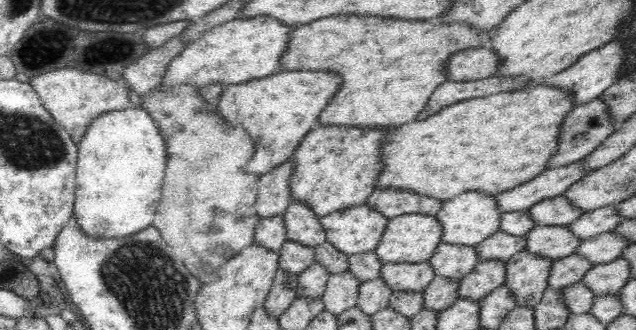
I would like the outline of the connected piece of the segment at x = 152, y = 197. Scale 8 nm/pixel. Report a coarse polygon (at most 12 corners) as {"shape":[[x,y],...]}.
{"shape":[[140,107],[78,142],[74,217],[115,238],[153,224],[167,147]]}

